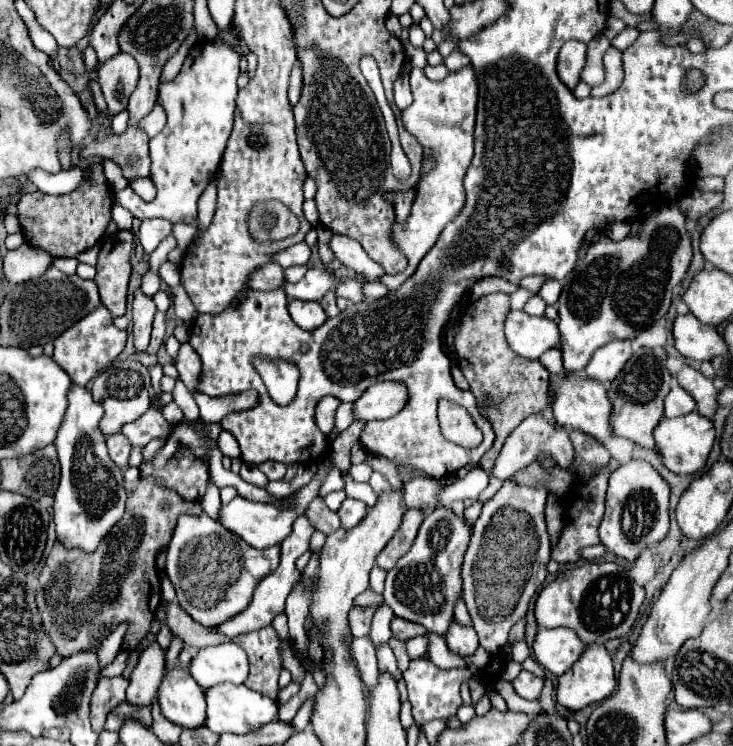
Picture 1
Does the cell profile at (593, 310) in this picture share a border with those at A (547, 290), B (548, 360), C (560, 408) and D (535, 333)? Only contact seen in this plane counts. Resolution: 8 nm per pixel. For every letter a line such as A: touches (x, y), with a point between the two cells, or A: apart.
A: touches (558, 296)
B: touches (562, 359)
C: touches (571, 372)
D: touches (559, 333)

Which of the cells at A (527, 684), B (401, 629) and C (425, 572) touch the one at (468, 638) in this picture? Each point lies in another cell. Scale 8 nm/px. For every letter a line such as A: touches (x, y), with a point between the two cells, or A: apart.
A: apart
B: apart
C: touches (448, 626)

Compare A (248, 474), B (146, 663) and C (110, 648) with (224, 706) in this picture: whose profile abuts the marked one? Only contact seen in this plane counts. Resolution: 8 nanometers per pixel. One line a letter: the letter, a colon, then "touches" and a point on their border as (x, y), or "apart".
A: apart
B: apart
C: apart

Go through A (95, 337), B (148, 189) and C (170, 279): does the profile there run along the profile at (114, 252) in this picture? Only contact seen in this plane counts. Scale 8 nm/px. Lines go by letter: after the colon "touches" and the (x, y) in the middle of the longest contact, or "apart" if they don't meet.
A: touches (108, 310)
B: apart
C: apart

